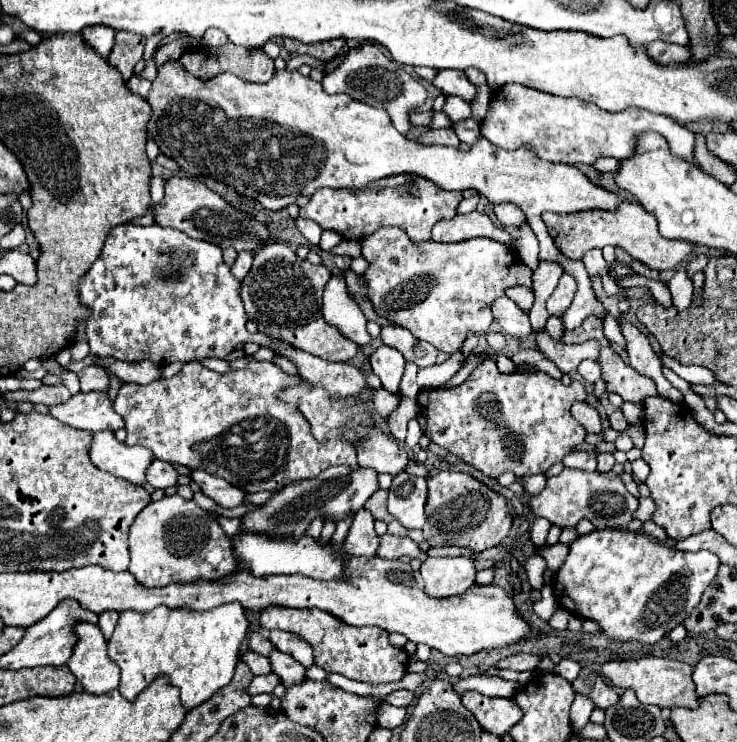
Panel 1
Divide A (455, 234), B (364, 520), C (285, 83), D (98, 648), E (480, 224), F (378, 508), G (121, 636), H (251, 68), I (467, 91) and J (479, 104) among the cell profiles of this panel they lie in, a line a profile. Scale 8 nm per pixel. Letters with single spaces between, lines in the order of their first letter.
A E
B
C
D
F
G
H
I
J

